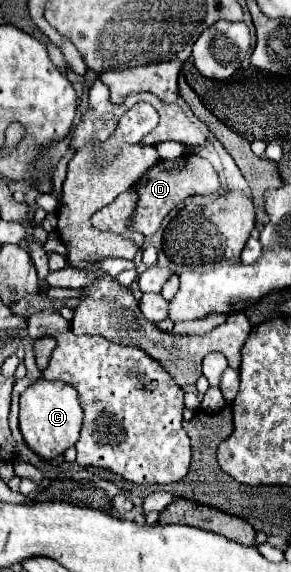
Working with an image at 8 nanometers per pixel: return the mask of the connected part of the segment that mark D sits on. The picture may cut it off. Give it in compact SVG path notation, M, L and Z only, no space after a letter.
M184 154L178 160L160 160L156 162L146 174L140 176L140 180L134 184L134 190L138 194L136 212L132 214L130 228L136 232L142 232L146 238L150 238L166 218L166 214L180 202L184 202L188 196L210 196L222 188L216 170L208 160L204 160L200 154Z

